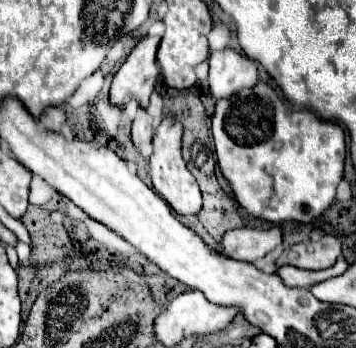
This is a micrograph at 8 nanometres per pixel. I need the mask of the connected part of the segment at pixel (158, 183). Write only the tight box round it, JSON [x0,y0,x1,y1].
[149,116,201,216]

